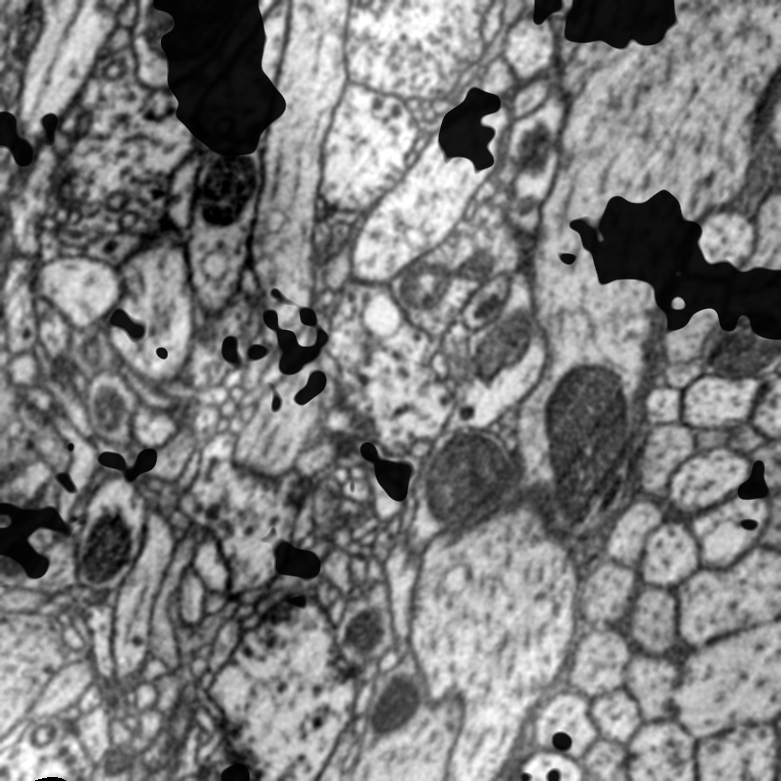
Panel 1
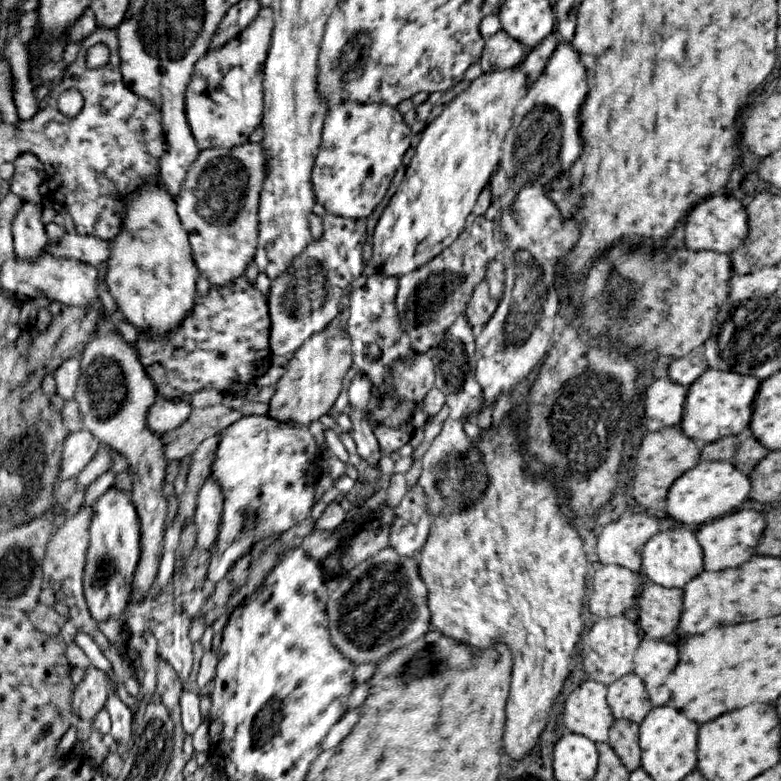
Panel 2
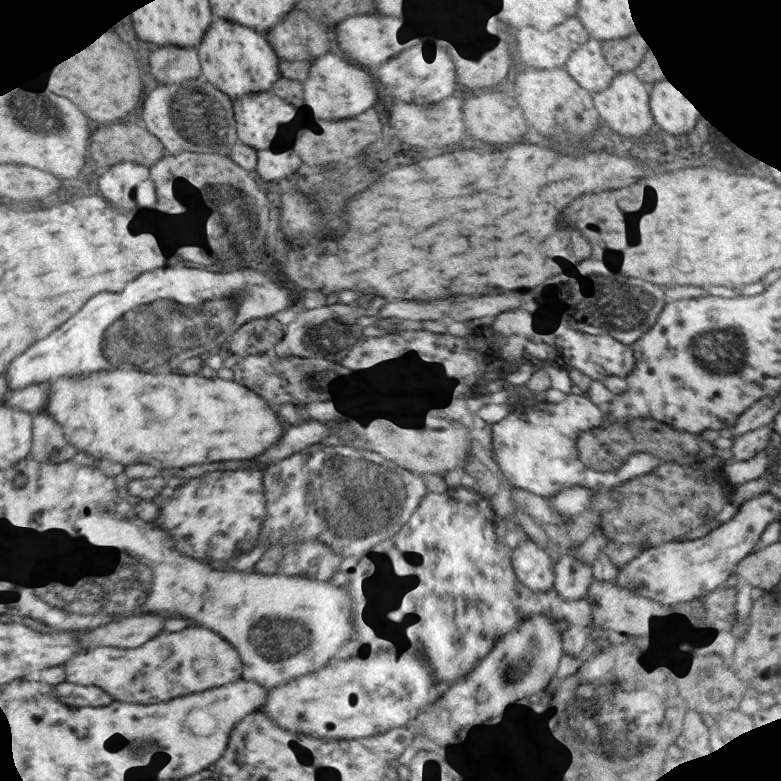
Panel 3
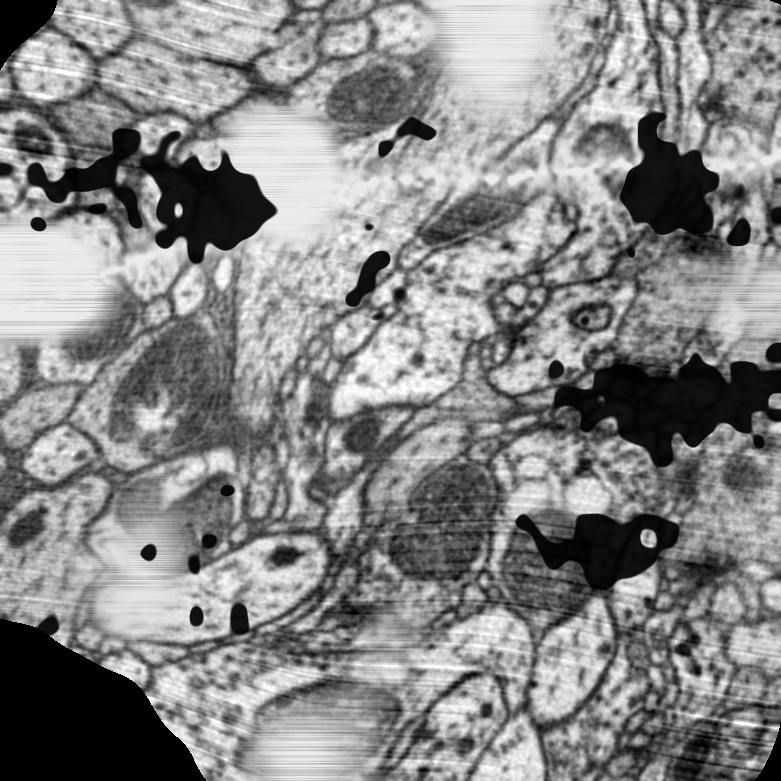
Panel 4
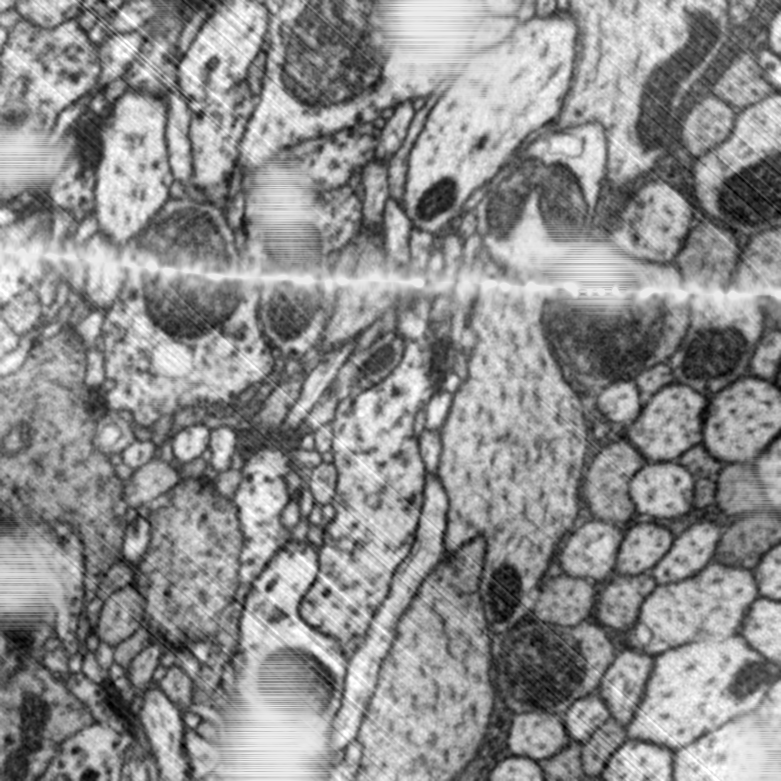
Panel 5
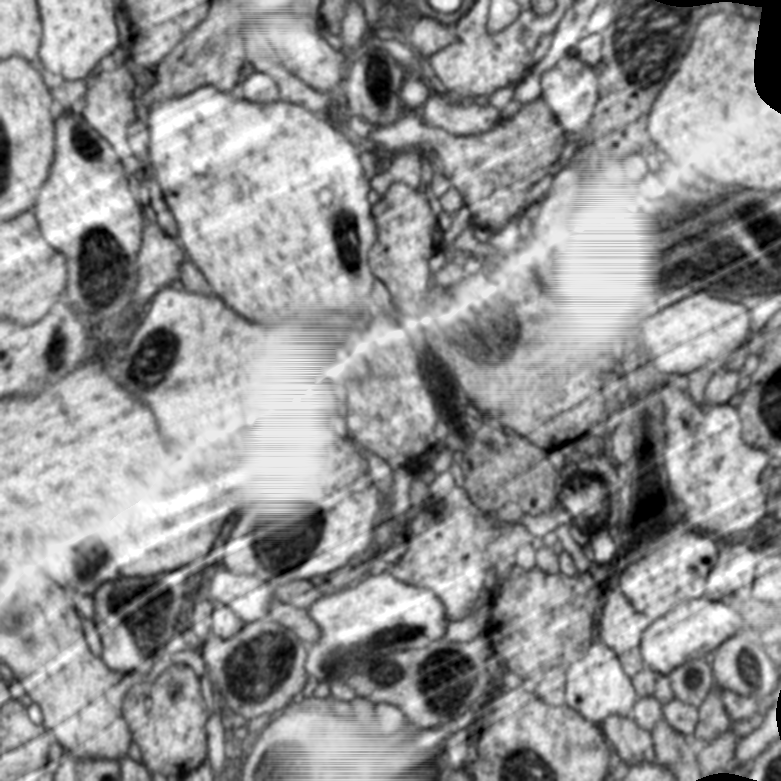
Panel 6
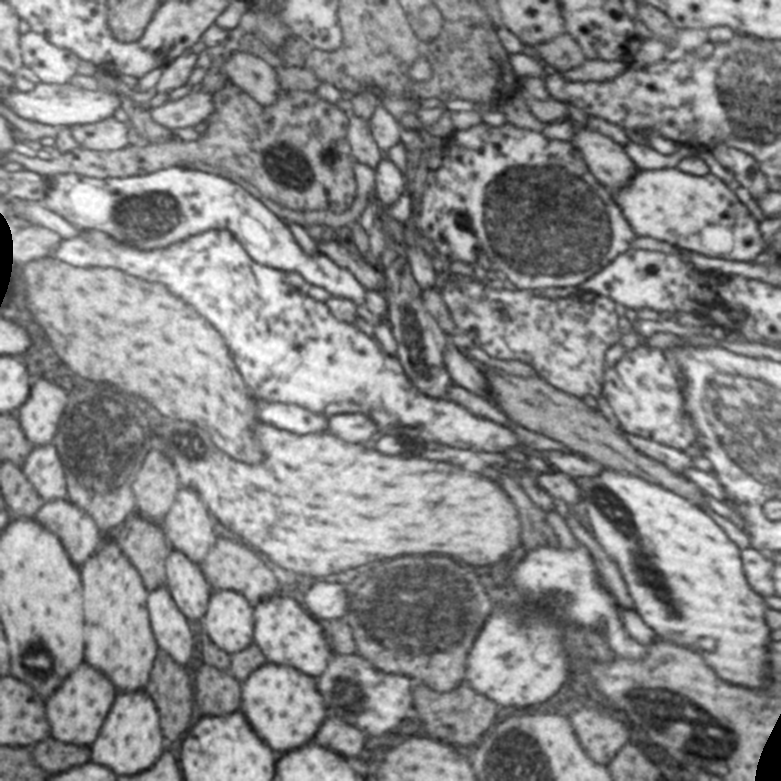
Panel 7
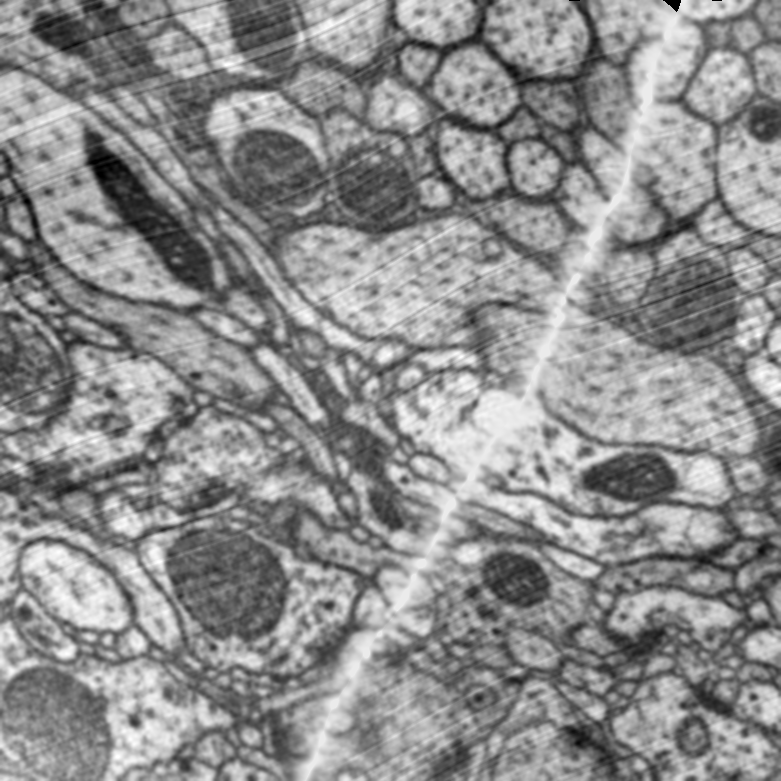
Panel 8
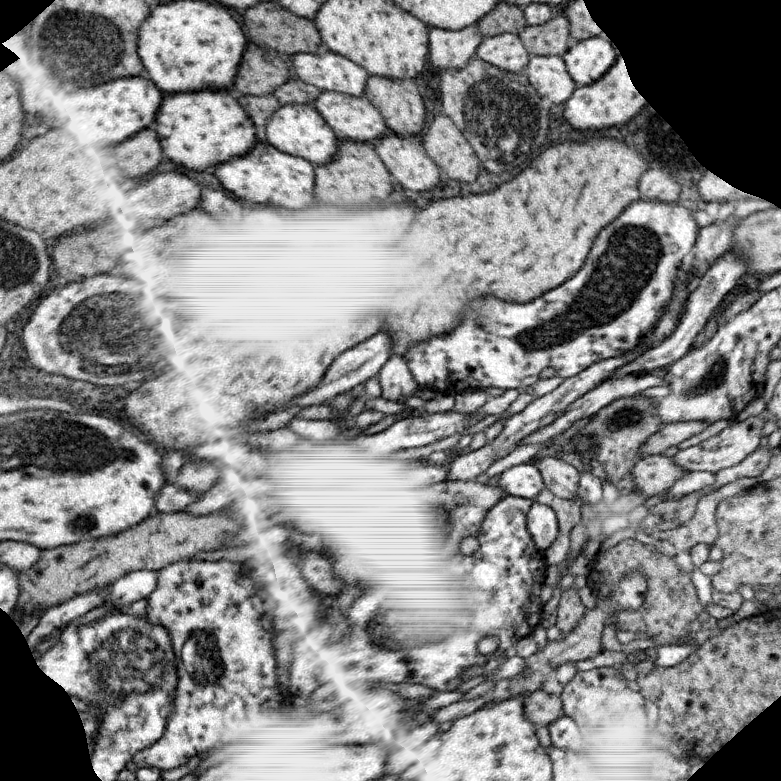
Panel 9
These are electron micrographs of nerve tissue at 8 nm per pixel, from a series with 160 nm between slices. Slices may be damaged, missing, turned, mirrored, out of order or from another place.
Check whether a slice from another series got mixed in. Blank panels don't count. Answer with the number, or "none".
6

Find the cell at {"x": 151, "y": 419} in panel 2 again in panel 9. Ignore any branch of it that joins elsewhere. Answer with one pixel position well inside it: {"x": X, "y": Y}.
{"x": 525, "y": 479}

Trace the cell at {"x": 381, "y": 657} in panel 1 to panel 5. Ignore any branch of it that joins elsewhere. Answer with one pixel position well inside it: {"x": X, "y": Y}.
{"x": 365, "y": 664}

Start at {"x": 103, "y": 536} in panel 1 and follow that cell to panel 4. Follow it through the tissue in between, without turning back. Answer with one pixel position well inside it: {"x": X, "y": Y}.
{"x": 723, "y": 325}

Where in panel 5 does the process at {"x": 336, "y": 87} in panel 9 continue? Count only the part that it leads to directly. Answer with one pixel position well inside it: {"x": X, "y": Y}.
{"x": 692, "y": 550}

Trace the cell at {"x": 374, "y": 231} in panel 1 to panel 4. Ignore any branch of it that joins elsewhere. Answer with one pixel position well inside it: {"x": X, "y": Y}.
{"x": 250, "y": 584}

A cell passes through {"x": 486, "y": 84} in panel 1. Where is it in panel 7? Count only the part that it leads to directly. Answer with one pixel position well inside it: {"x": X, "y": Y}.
{"x": 758, "y": 571}

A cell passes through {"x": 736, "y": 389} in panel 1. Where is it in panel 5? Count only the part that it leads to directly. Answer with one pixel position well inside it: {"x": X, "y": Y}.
{"x": 672, "y": 422}

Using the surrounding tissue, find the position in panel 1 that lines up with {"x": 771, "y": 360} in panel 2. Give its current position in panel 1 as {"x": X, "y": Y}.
{"x": 753, "y": 371}

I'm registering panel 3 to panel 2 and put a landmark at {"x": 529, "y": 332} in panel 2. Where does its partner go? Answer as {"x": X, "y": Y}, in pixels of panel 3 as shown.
{"x": 264, "y": 280}

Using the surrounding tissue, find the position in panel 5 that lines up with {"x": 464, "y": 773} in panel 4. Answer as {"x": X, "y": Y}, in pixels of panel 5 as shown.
{"x": 201, "y": 51}

